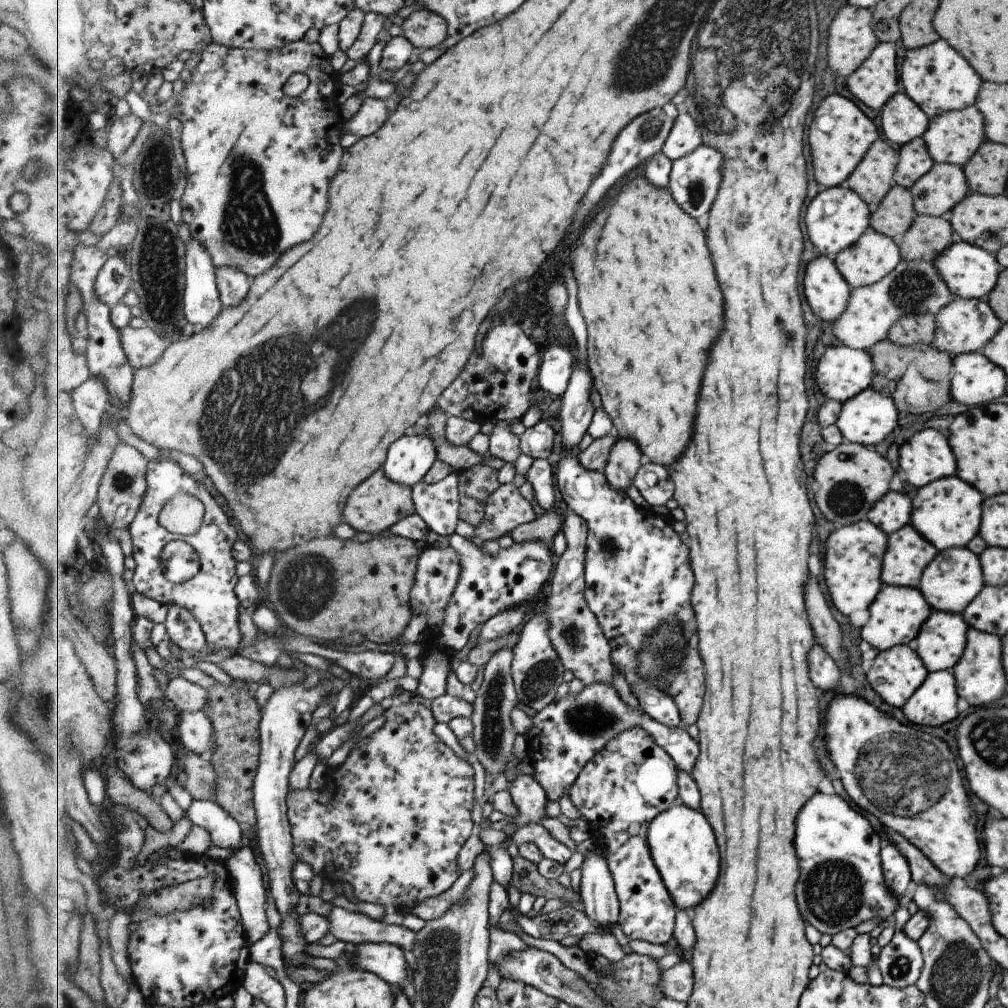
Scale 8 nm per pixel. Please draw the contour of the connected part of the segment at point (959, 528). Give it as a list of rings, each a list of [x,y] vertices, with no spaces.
[[[956,474],[920,486],[910,500],[910,524],[938,551],[951,547],[965,547],[978,534],[984,496],[973,486],[957,478]]]

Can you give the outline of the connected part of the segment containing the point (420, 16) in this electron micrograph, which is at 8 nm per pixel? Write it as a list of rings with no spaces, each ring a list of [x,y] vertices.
[[[422,8],[405,19],[402,30],[415,47],[435,48],[448,37],[448,22],[437,12]]]

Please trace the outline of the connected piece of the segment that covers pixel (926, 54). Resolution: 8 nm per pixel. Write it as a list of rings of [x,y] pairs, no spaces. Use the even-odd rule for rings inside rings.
[[[941,38],[925,46],[906,49],[898,80],[903,92],[929,118],[973,105],[981,84],[973,68]]]

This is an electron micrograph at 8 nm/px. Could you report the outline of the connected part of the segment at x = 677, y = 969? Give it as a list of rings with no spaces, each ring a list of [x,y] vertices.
[[[685,959],[662,972],[662,991],[669,998],[687,1003],[693,994],[692,963]]]

